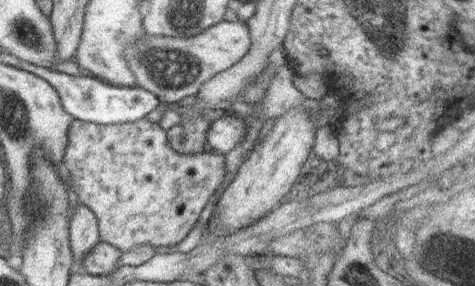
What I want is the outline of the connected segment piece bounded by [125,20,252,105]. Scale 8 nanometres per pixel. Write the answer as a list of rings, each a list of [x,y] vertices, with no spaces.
[[[220,21],[214,26],[203,30],[200,34],[192,36],[147,36],[144,32],[143,49],[134,49],[127,56],[129,62],[128,68],[135,74],[137,80],[136,86],[144,87],[146,90],[153,92],[162,103],[169,105],[178,102],[186,96],[197,94],[199,88],[210,80],[215,74],[228,70],[232,65],[240,62],[244,55],[248,53],[252,44],[250,38],[249,26],[244,21]]]

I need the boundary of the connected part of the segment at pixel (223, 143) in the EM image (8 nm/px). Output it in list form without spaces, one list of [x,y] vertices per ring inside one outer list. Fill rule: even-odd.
[[[223,114],[209,125],[207,144],[210,151],[225,154],[238,146],[247,135],[247,124],[242,118]]]

